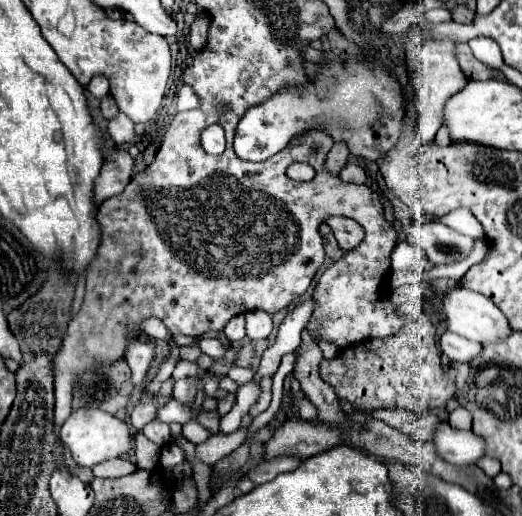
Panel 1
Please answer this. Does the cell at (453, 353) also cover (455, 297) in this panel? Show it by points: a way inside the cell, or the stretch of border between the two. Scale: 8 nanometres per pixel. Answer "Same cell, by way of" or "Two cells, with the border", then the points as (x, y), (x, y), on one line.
Two cells, with the border (447, 329), (450, 332), (463, 336), (464, 338), (468, 338), (468, 340), (479, 342), (481, 345)

